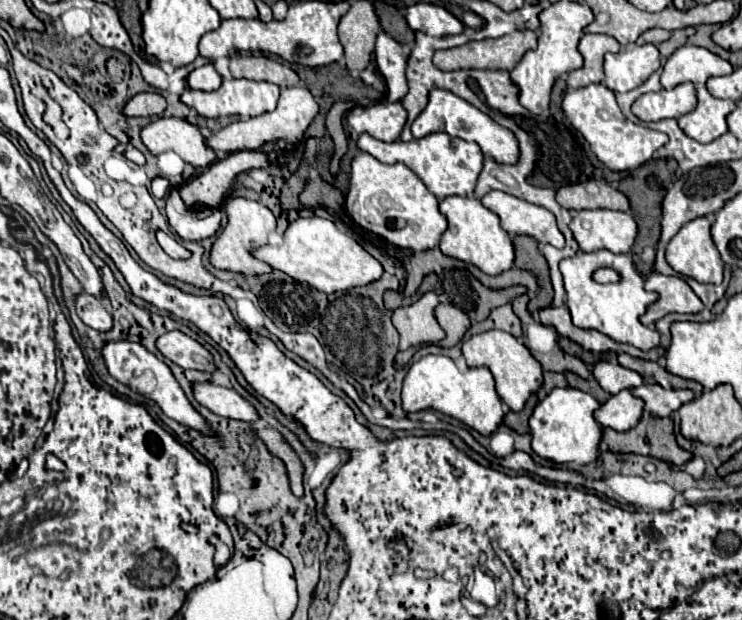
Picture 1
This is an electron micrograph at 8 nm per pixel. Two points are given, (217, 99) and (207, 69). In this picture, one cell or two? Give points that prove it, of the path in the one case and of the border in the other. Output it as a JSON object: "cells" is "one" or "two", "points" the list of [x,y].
{"cells":"two","points":[[188,86],[190,86],[190,88],[193,88],[194,90],[212,92],[212,90],[217,90],[221,86],[223,79]]}

